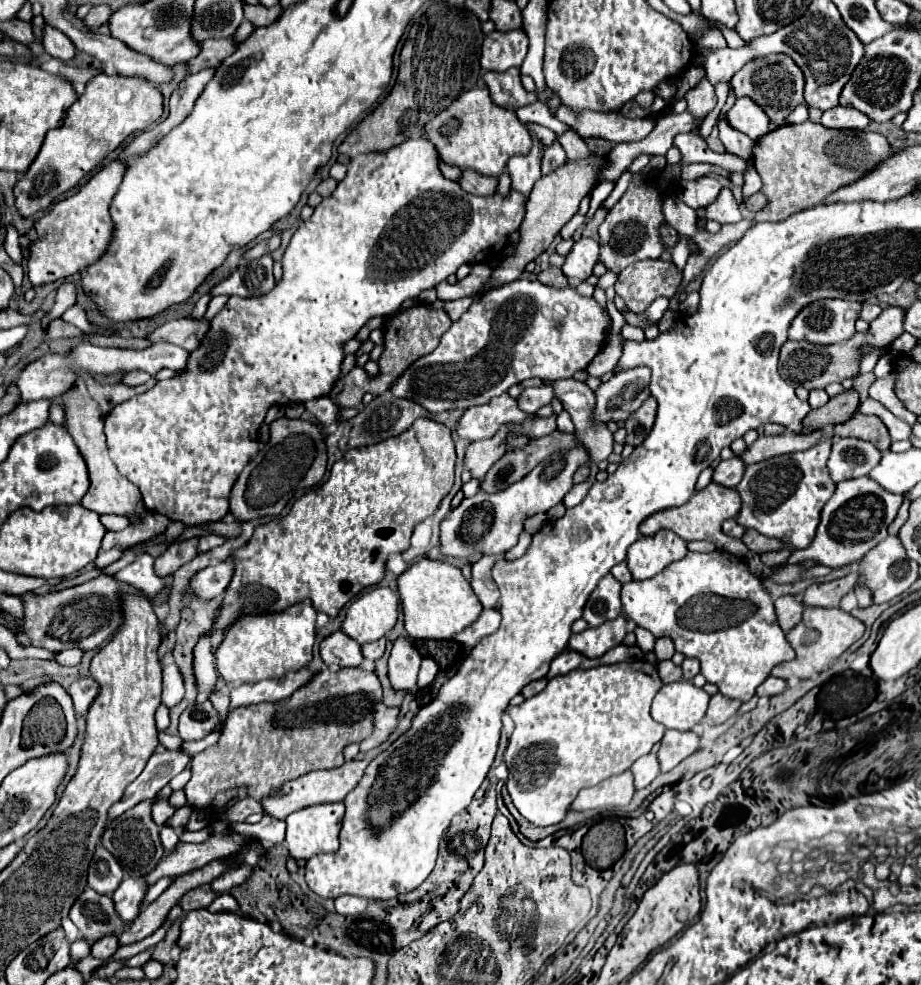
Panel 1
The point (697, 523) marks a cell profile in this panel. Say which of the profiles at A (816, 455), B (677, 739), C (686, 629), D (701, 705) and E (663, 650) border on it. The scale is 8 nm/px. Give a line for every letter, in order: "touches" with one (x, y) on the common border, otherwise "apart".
A: touches (741, 501)
B: apart
C: touches (729, 552)
D: apart
E: apart

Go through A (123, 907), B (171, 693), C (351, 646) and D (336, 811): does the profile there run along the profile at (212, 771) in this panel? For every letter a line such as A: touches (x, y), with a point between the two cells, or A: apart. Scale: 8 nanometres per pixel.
A: apart
B: apart
C: touches (341, 667)
D: apart

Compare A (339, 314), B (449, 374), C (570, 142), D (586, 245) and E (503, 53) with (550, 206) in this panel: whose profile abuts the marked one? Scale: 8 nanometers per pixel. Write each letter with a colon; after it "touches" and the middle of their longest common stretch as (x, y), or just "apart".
A: touches (524, 213)
B: touches (507, 283)
C: touches (579, 159)
D: apart
E: apart

